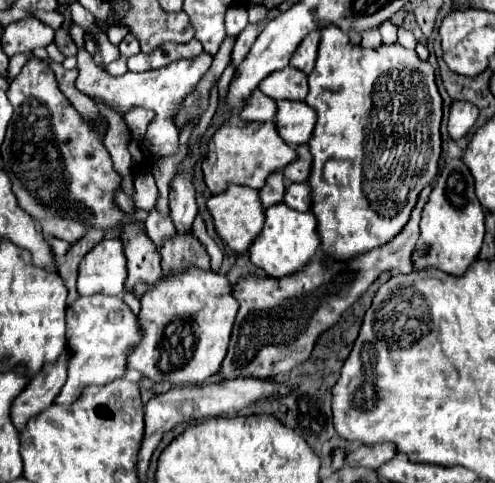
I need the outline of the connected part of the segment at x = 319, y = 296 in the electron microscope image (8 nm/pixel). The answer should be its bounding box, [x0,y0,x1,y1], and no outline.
[218,185,432,379]

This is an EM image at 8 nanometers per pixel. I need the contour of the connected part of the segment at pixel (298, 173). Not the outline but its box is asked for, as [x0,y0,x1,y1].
[284,145,312,183]

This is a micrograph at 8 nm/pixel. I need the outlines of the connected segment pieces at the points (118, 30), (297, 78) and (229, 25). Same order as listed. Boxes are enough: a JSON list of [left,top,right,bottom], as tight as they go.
[[98,19,129,45],[258,67,308,101],[226,5,248,37]]

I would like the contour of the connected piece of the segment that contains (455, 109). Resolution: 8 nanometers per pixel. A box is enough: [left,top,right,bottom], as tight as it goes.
[448,101,478,141]

